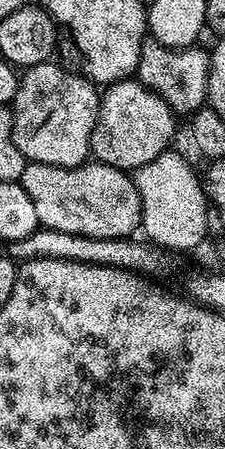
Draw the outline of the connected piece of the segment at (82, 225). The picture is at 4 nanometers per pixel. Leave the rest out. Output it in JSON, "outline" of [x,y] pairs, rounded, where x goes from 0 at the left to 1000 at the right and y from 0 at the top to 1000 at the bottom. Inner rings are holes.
{"outline":[[[373,361],[333,374],[200,370],[196,365],[107,363],[102,385],[76,405],[129,432],[147,461],[164,465],[164,486],[196,508],[271,512],[289,521],[360,521],[396,530],[453,535],[538,535],[587,523],[596,508],[622,506],[636,488],[627,441],[596,399],[551,376],[507,374],[436,361]]]}

